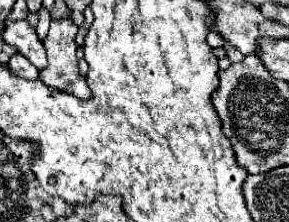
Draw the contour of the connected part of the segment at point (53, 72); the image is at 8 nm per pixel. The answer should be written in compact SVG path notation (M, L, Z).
M72 18L52 20L50 32L44 40L44 48L48 54L48 66L40 70L40 80L52 88L62 92L70 92L80 100L88 100L92 96L86 78L78 72L76 60L76 32L78 26Z

